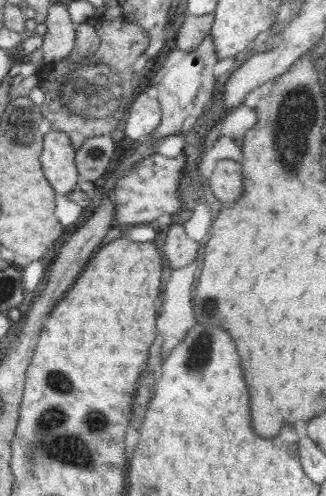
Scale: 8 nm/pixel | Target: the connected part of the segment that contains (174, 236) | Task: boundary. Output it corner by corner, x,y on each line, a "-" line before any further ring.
170,225
166,239
161,239
159,245
170,267
174,269
194,263
198,257
197,251
201,246
200,243
188,237
182,225

